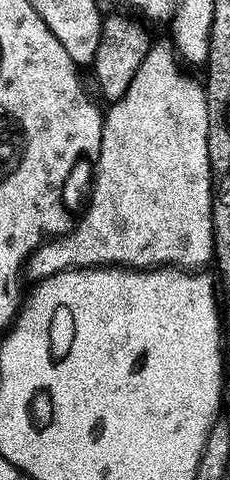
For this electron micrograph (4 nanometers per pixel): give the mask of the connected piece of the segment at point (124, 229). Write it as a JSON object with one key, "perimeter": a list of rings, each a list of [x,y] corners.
{"perimeter":[[[171,44],[148,45],[148,53],[134,73],[124,97],[111,102],[104,113],[100,151],[95,154],[96,178],[88,210],[62,237],[43,241],[29,255],[22,270],[29,282],[45,281],[67,269],[123,267],[143,269],[179,267],[196,271],[214,257],[212,198],[214,178],[208,162],[208,95],[203,84],[183,73]]]}

